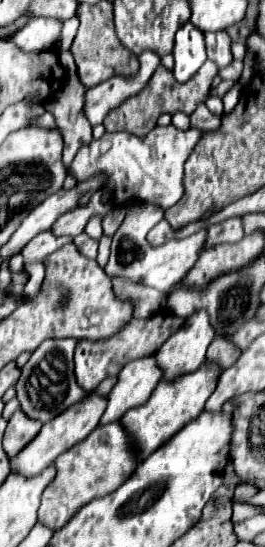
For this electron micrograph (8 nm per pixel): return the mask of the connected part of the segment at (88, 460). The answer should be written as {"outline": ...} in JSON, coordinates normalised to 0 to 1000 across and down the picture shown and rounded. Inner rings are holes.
{"outline":[[[430,770],[415,777],[362,781],[340,799],[234,828],[204,843],[204,854],[211,872],[166,894],[158,923],[143,934],[143,952],[189,963],[196,971],[234,963],[234,956],[249,956],[249,949],[264,949],[264,941],[279,941],[279,934],[309,927],[309,920],[340,920],[340,912],[408,905],[415,898],[445,894],[513,857],[513,835],[468,781]]]}

